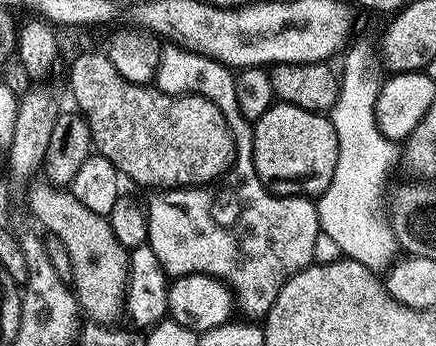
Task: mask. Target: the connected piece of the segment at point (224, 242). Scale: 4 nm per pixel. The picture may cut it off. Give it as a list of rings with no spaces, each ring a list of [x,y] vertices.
[[[170,41],[163,46],[160,53],[160,63],[158,65],[158,78],[156,86],[159,91],[168,93],[169,95],[203,95],[205,99],[212,100],[220,109],[220,113],[224,113],[224,117],[230,126],[230,132],[234,138],[234,162],[227,170],[222,181],[215,181],[209,185],[201,187],[172,187],[169,189],[158,189],[153,192],[154,195],[150,199],[150,203],[145,204],[146,220],[148,221],[148,246],[152,249],[152,253],[156,253],[156,257],[160,257],[160,265],[166,270],[167,276],[177,277],[180,275],[214,275],[223,282],[229,283],[231,290],[236,294],[237,304],[240,306],[240,311],[246,317],[254,317],[250,315],[258,315],[264,317],[272,309],[272,305],[276,301],[276,297],[280,293],[280,289],[284,289],[284,285],[296,273],[300,273],[311,263],[315,262],[314,246],[320,240],[320,228],[318,226],[318,209],[313,198],[304,195],[273,195],[263,183],[258,179],[258,174],[254,168],[254,158],[252,157],[252,137],[254,136],[254,128],[251,120],[245,119],[242,115],[242,110],[238,104],[236,97],[236,81],[234,80],[235,72],[227,67],[220,60],[212,58],[212,56],[204,55],[199,51],[191,50],[185,45],[179,45],[177,42]]]

